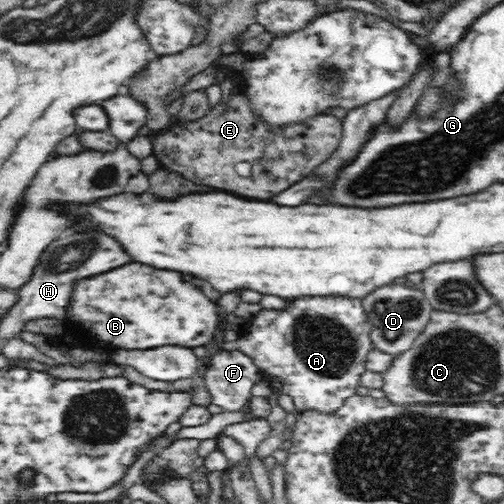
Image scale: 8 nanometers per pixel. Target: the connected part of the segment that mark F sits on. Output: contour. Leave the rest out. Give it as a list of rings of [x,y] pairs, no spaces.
[[[236,349],[230,351],[222,350],[220,354],[214,354],[212,366],[203,374],[202,379],[209,394],[210,403],[214,404],[214,406],[220,406],[223,412],[246,412],[250,399],[253,397],[251,388],[254,384],[262,380],[262,376],[258,367],[252,362],[252,359],[242,351]]]

